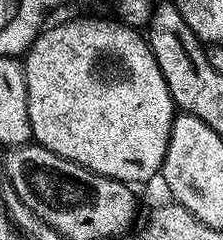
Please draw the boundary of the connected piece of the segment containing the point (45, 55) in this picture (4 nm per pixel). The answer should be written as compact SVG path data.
M115 18L111 20L67 20L64 24L55 24L51 29L49 28L40 31L35 37L23 60L25 86L29 98L29 126L34 143L40 144L45 150L53 150L53 154L69 162L80 164L82 168L88 168L90 172L96 172L114 180L122 180L128 186L135 186L138 180L147 180L150 176L158 177L163 166L165 150L169 146L171 123L175 121L177 109L171 101L169 86L165 86L165 78L157 66L157 58L153 58L151 45L147 43L144 33L127 24L120 24Z

